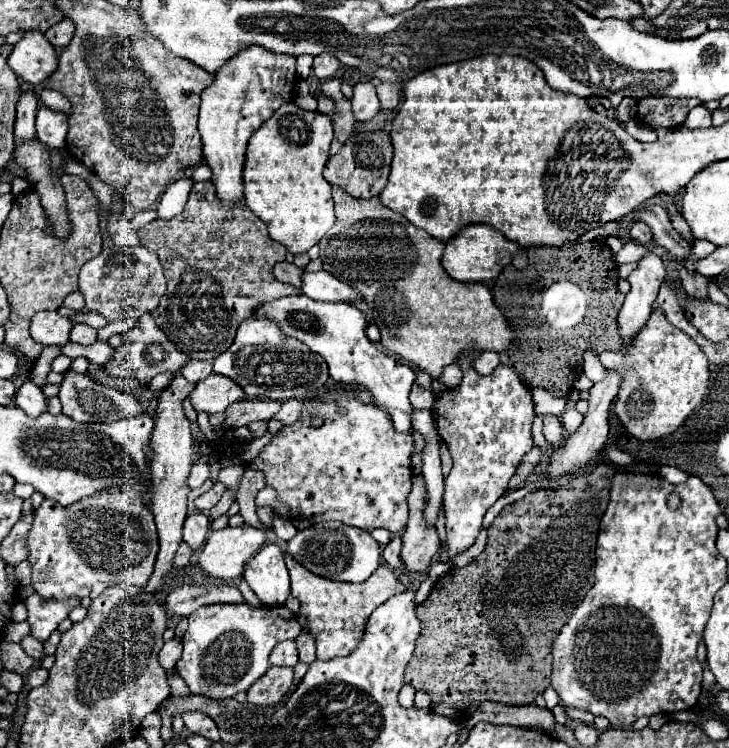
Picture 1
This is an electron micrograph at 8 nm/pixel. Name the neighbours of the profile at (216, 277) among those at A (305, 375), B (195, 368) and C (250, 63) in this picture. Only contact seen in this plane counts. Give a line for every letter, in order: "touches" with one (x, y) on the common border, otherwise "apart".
A: touches (234, 336)
B: touches (201, 359)
C: touches (221, 200)

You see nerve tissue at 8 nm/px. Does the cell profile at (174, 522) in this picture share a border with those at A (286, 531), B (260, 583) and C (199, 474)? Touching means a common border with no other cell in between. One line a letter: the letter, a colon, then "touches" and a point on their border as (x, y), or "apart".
A: apart
B: apart
C: touches (186, 477)

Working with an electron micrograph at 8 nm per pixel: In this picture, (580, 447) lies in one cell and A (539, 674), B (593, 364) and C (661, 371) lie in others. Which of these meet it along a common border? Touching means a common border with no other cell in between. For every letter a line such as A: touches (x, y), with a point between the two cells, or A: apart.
A: touches (560, 482)
B: touches (602, 378)
C: touches (619, 387)

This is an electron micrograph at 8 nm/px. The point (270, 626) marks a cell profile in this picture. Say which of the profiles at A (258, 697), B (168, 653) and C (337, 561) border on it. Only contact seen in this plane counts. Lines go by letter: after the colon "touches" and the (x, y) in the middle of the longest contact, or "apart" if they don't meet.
A: touches (258, 678)
B: touches (181, 653)
C: apart

